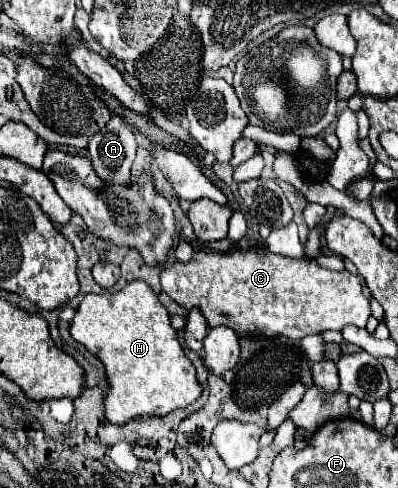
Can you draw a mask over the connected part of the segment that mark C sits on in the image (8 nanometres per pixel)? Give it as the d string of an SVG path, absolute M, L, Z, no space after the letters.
M268 249L236 251L230 255L198 251L194 253L194 259L190 263L176 261L172 265L166 265L166 269L162 269L160 273L160 281L162 291L176 303L184 305L186 309L200 307L210 327L228 325L238 335L284 335L290 339L300 339L324 329L340 331L344 325L366 327L366 321L370 317L370 305L368 299L362 295L362 281L358 275L352 275L348 271L322 269L318 263L314 263L314 259L290 259L270 253Z

